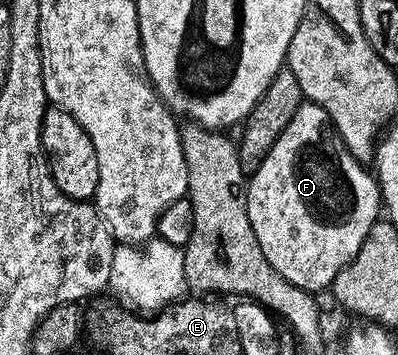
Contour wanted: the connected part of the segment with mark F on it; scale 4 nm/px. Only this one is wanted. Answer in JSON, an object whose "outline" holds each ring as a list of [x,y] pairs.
{"outline":[[[304,100],[264,162],[255,174],[250,175],[245,189],[253,236],[257,236],[261,252],[265,252],[265,260],[269,260],[269,264],[273,264],[273,268],[289,280],[289,284],[312,292],[326,290],[334,283],[337,272],[341,272],[341,268],[357,256],[361,240],[365,240],[369,228],[373,228],[381,214],[376,175],[366,174],[363,170],[366,170],[364,163],[358,162],[349,148],[345,148],[325,108]]]}

